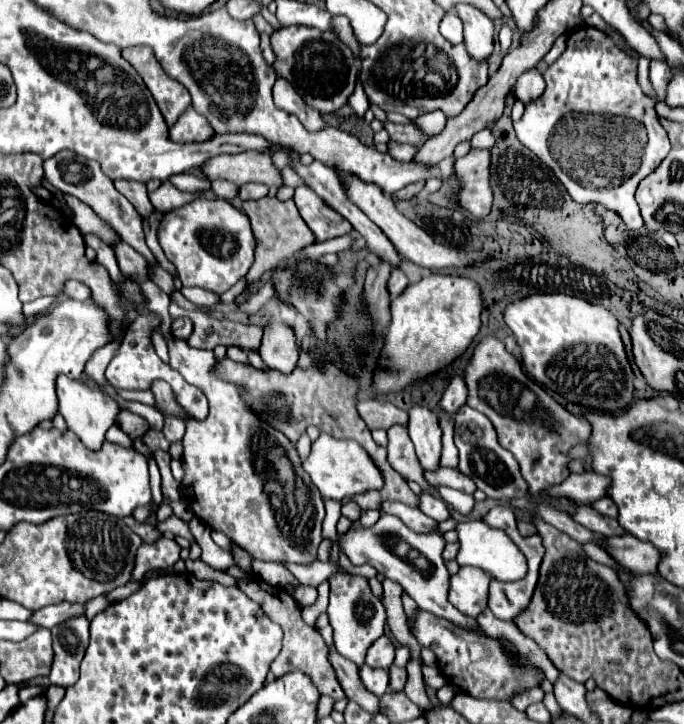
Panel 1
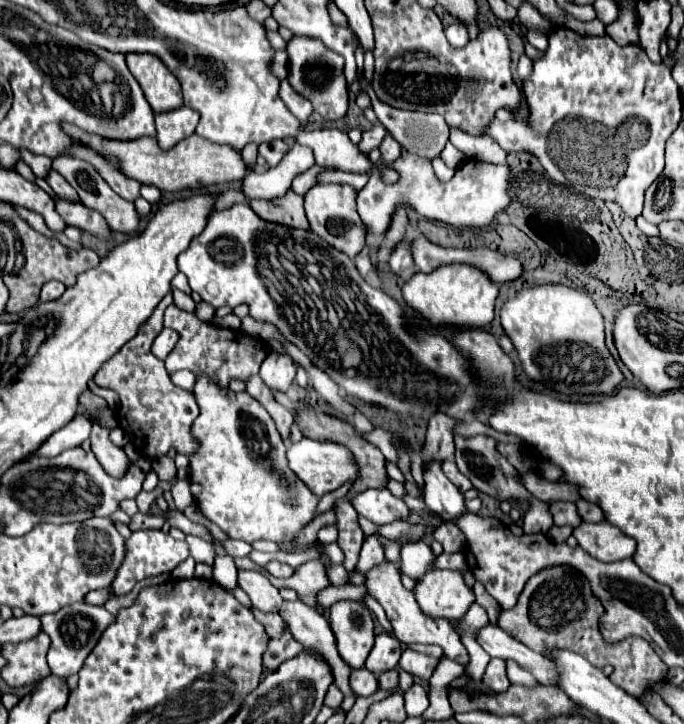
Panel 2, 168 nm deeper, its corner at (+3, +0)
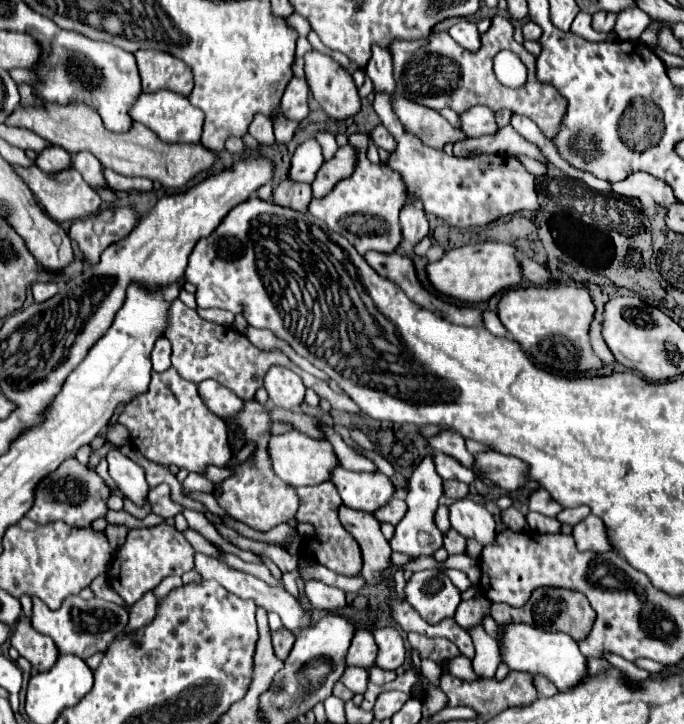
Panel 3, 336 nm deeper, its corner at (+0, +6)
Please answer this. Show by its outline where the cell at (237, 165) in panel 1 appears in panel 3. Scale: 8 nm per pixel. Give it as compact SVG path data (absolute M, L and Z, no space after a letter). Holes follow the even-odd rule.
M42 100L40 106L18 106L12 116L8 116L6 126L26 128L48 140L54 146L62 146L68 154L78 154L82 150L92 152L104 168L110 168L124 176L144 176L158 180L168 188L182 188L202 170L208 170L216 156L202 144L168 144L162 142L148 126L132 122L128 132L116 134L104 128L100 114L86 104L56 104Z

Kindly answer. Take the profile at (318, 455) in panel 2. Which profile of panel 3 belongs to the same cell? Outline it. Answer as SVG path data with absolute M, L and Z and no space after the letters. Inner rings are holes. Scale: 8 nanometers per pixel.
M300 432L272 434L268 440L268 456L272 460L274 474L290 486L312 486L328 480L330 470L338 464L334 448L328 440L314 440Z

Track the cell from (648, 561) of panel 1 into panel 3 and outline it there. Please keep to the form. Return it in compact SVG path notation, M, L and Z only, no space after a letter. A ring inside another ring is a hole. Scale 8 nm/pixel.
M588 516L584 518L580 524L574 526L574 532L572 532L574 540L576 540L576 548L580 552L584 550L592 550L592 552L608 552L612 550L608 538L606 538L606 528L604 528L604 522L598 518L598 516Z

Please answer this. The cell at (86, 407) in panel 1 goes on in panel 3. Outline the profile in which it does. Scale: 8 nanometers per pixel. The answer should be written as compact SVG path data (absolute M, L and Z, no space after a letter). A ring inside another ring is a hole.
M108 454L106 460L108 460L108 474L116 482L124 498L132 500L136 506L144 506L148 502L150 490L144 470L124 454Z

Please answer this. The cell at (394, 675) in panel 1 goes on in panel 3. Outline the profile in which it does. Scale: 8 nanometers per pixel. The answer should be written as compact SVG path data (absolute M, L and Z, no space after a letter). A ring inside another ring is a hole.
M378 666L370 668L368 674L370 674L370 682L372 682L372 684L378 684L378 686L384 686L384 684L388 684L388 682L392 682L392 680L396 678L396 672L382 670L382 668L378 668Z

